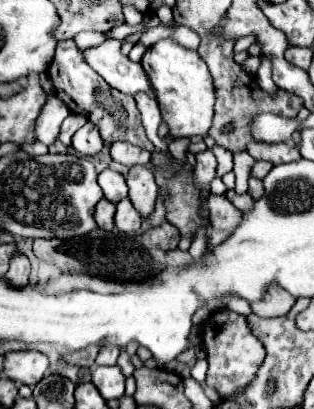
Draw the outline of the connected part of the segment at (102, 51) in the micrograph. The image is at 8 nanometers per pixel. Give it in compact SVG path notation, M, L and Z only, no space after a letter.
M106 40L96 48L84 50L84 58L112 88L126 92L128 96L144 92L156 100L156 92L148 80L148 74L140 64L124 56L120 52L120 46L120 40Z

